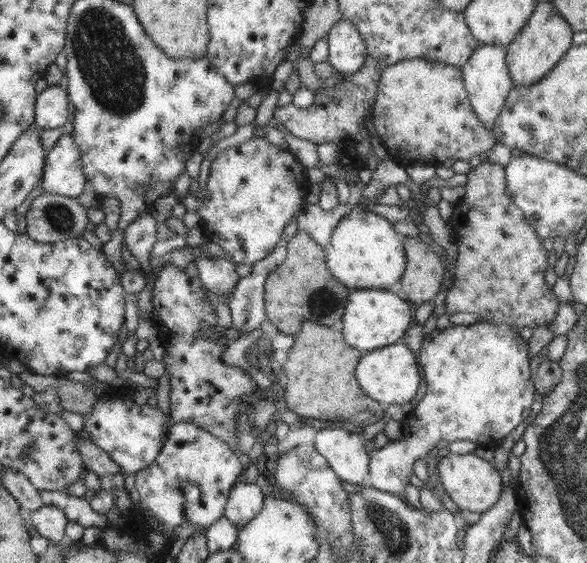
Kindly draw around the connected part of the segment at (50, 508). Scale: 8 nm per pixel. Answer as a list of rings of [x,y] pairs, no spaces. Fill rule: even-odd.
[[[43,505],[33,512],[26,512],[27,523],[31,523],[37,532],[52,543],[60,545],[67,540],[65,525],[69,522],[65,513],[55,505]]]

